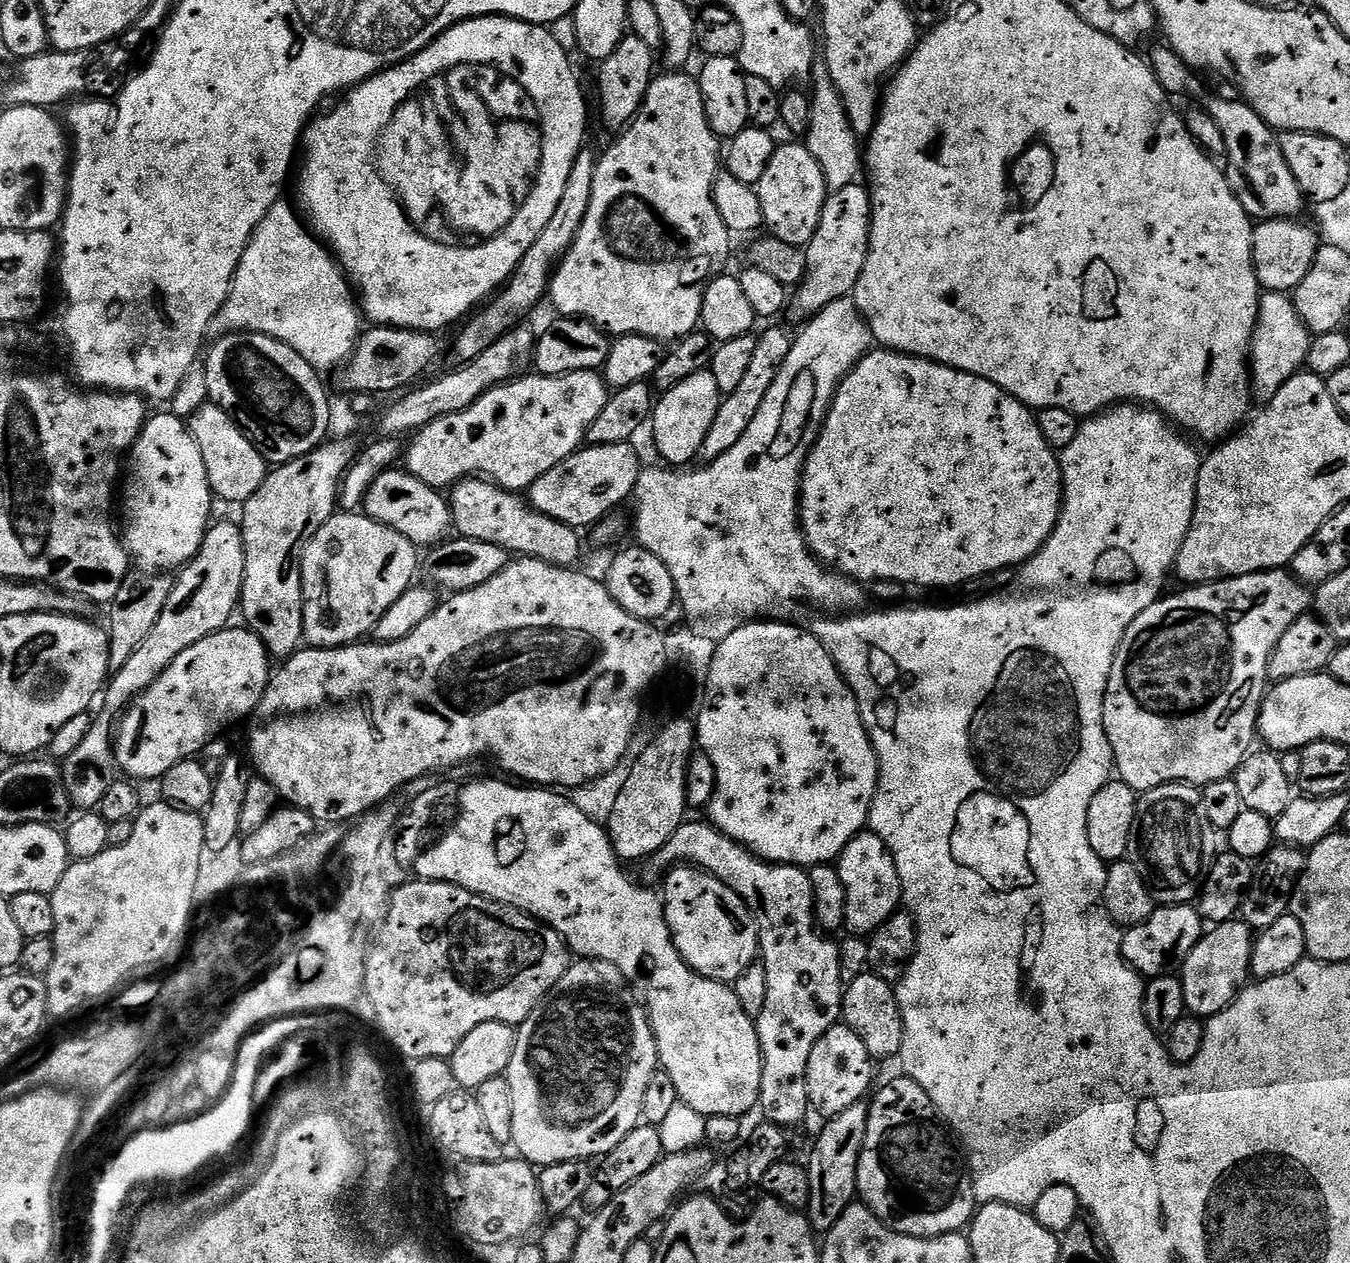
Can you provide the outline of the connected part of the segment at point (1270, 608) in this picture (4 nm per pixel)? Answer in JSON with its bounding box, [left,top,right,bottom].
[1104,570,1314,794]

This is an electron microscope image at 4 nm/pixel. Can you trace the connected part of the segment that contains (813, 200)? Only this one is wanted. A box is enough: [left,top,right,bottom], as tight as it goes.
[754,143,828,248]

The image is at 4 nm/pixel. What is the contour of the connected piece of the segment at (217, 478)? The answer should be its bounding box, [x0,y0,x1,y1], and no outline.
[187,402,270,506]

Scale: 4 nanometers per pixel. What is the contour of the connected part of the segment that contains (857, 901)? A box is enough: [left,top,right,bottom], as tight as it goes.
[838,830,901,937]

